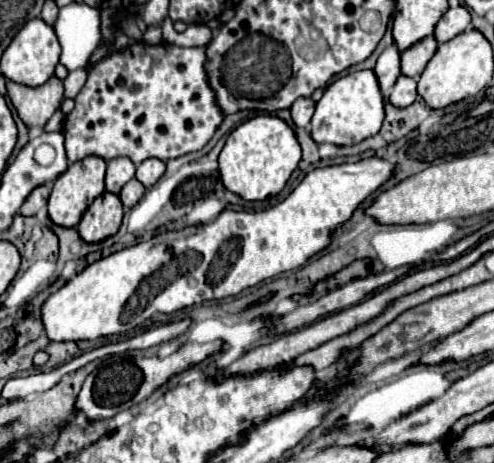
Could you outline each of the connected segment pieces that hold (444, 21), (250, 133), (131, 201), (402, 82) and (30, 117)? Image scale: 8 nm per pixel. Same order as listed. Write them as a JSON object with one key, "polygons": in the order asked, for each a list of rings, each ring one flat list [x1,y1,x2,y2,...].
{"polygons":[[[462,5,450,7,450,9,440,17,440,21,436,23,434,39,436,39,438,43,446,43,446,41,450,41,452,37,464,33,468,27,470,27,470,13,466,11,466,7,462,7]],[[258,115,238,125,226,139,218,163,222,185,246,201,264,201,278,195,300,161,300,145,294,129,272,115]],[[138,179,128,181,128,183,122,187,120,195,118,195,118,197,120,197,120,201,122,201,122,205,124,205,124,211,132,209,132,207,142,199,144,191,146,191,146,187,144,187]],[[400,75,396,85,394,85,394,89,392,89,392,93,390,93,390,97,388,97,388,101,396,109,404,109,404,107,412,105,416,101,416,97,418,97,418,93,416,93,416,81,412,77]],[[58,77,48,79,44,87,20,87,18,83,8,81,8,97,18,111,18,117,26,127,42,129,48,119,60,109,64,99,64,85]]]}

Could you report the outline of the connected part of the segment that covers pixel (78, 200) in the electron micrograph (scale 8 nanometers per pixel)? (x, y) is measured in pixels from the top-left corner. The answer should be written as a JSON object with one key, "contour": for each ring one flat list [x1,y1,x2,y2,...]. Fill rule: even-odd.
{"contour":[[88,157,70,165,68,171,56,179,48,199,48,215,52,223,60,227,76,227,88,205,104,193,104,171,106,171,106,163,100,157]]}

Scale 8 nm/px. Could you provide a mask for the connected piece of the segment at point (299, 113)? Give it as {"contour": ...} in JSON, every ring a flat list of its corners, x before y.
{"contour":[[298,99,292,107,290,107,290,113,292,113,292,121,296,127,308,127,310,125,310,119,314,115,314,101,312,99]]}

